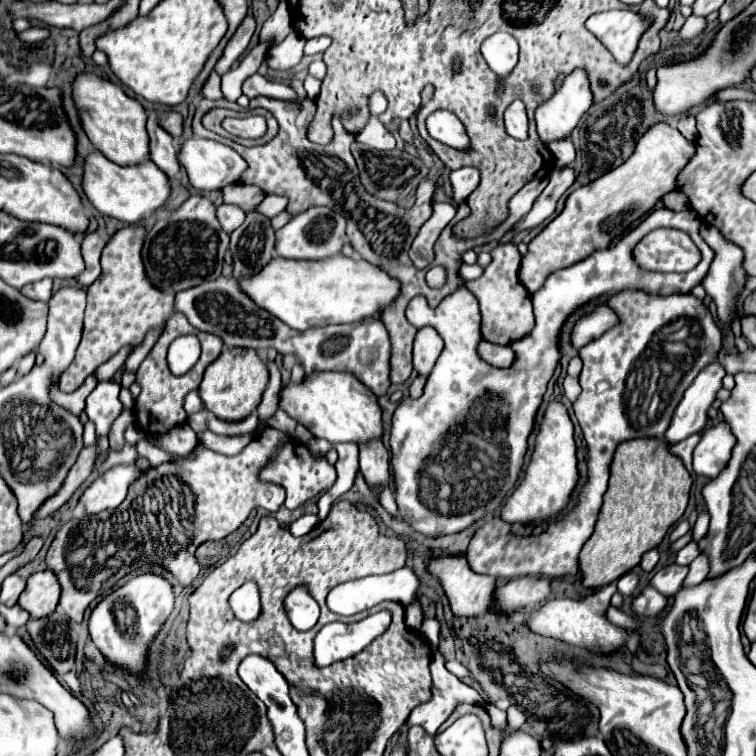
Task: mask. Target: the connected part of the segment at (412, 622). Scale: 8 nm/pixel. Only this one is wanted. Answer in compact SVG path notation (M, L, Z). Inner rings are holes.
M419 603L407 605L405 607L405 624L412 631L418 632L423 621L423 609L419 607Z

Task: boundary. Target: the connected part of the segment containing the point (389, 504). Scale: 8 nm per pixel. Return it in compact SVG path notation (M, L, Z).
M385 487L381 491L381 505L387 509L387 513L391 517L399 517L399 511L397 511L397 503L395 503L395 495L391 491L391 487Z

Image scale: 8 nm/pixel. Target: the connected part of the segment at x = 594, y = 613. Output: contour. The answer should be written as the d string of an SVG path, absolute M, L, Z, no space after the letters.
M616 582L607 585L605 589L597 591L595 595L575 601L575 599L551 599L547 601L539 611L527 611L523 613L525 623L531 627L531 631L545 635L545 637L553 637L553 639L561 639L569 645L575 647L587 647L587 649L603 649L603 651L611 651L611 649L619 649L625 641L625 631L621 627L611 625L603 613L607 609L607 597L611 597L617 592Z

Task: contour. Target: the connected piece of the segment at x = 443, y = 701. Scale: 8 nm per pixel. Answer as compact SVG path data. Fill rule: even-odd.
M431 669L431 679L433 679L431 687L437 687L437 689L433 691L431 701L421 703L419 707L415 707L411 711L411 715L407 719L409 725L419 725L427 733L435 735L439 725L453 713L453 709L459 703L469 701L469 703L485 705L483 697L475 689L461 683L447 669Z

